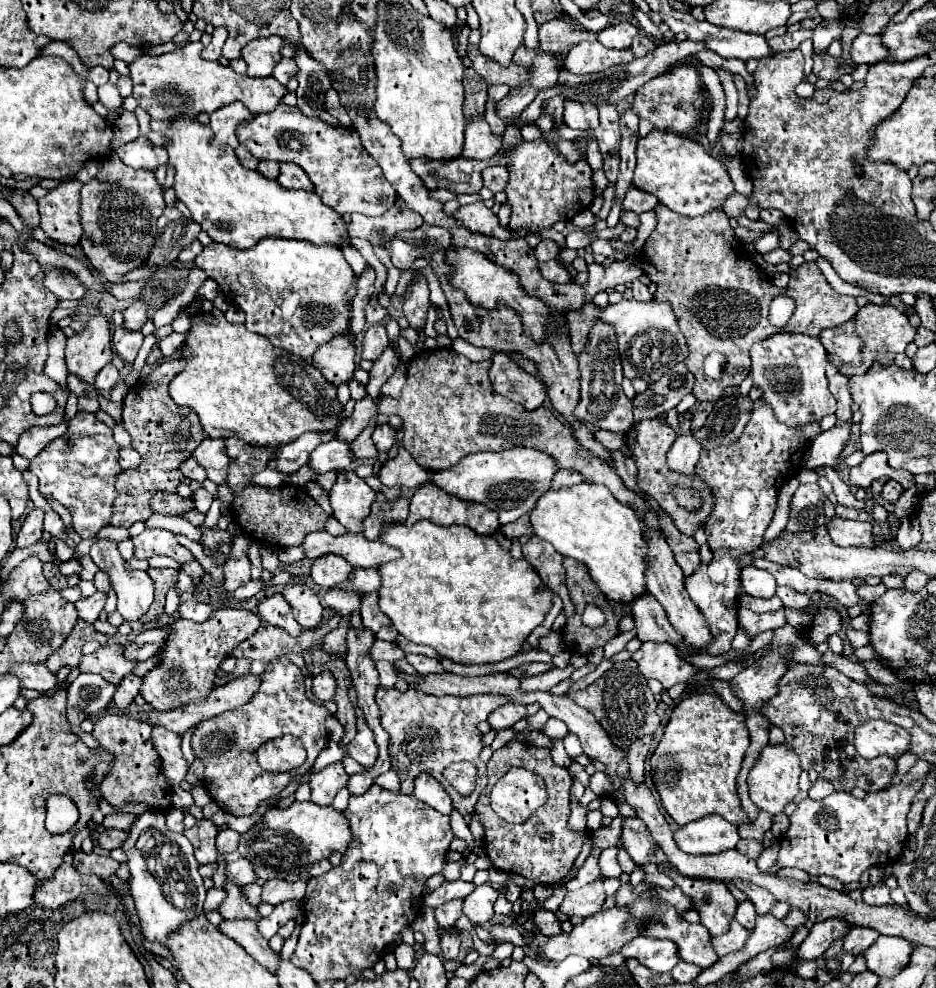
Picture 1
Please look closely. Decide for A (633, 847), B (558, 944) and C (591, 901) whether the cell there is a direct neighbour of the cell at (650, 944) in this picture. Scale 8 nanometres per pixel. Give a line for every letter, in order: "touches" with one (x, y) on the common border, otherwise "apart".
A: apart
B: touches (627, 942)
C: apart

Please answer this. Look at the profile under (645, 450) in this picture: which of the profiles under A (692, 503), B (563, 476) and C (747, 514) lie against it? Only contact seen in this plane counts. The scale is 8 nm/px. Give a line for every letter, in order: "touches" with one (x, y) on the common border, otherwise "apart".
A: touches (687, 507)
B: apart
C: touches (711, 495)

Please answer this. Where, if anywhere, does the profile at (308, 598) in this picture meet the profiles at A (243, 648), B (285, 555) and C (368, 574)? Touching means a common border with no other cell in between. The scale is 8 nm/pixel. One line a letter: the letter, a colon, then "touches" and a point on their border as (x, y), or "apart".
A: touches (316, 627)
B: apart
C: apart

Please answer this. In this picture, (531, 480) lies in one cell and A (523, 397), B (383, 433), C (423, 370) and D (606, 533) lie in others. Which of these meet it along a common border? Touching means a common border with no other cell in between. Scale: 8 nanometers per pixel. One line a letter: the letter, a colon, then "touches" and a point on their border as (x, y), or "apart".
A: apart
B: apart
C: touches (500, 451)
D: touches (538, 499)

